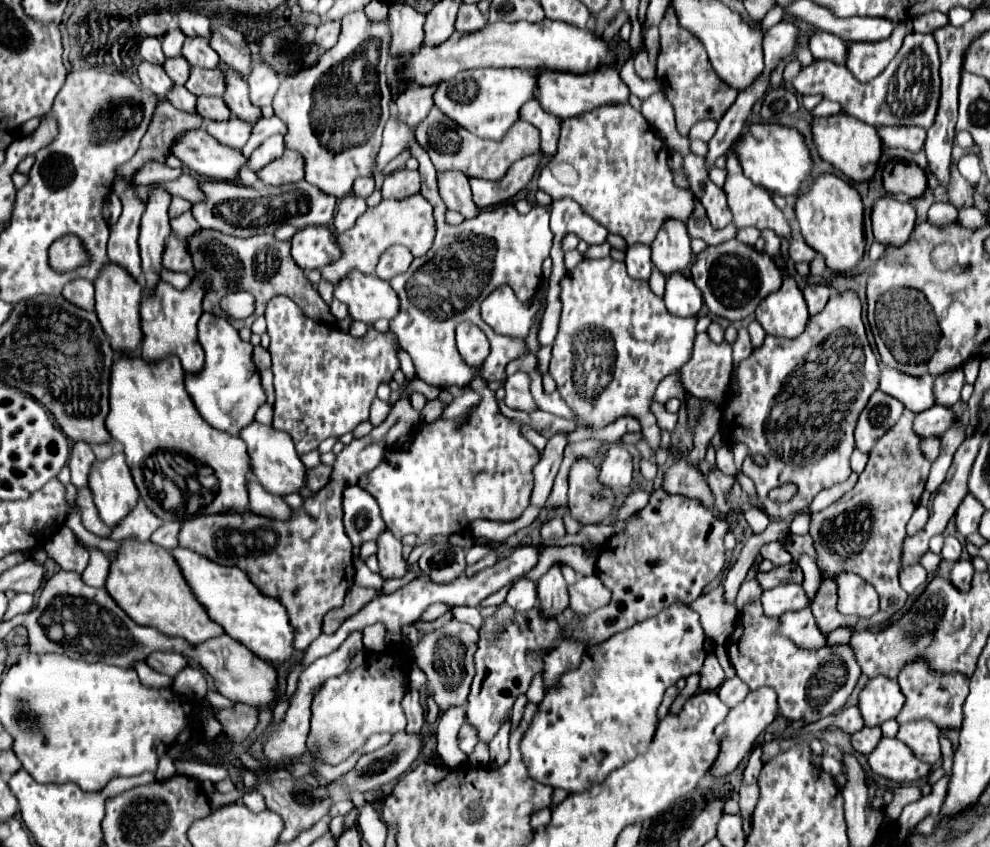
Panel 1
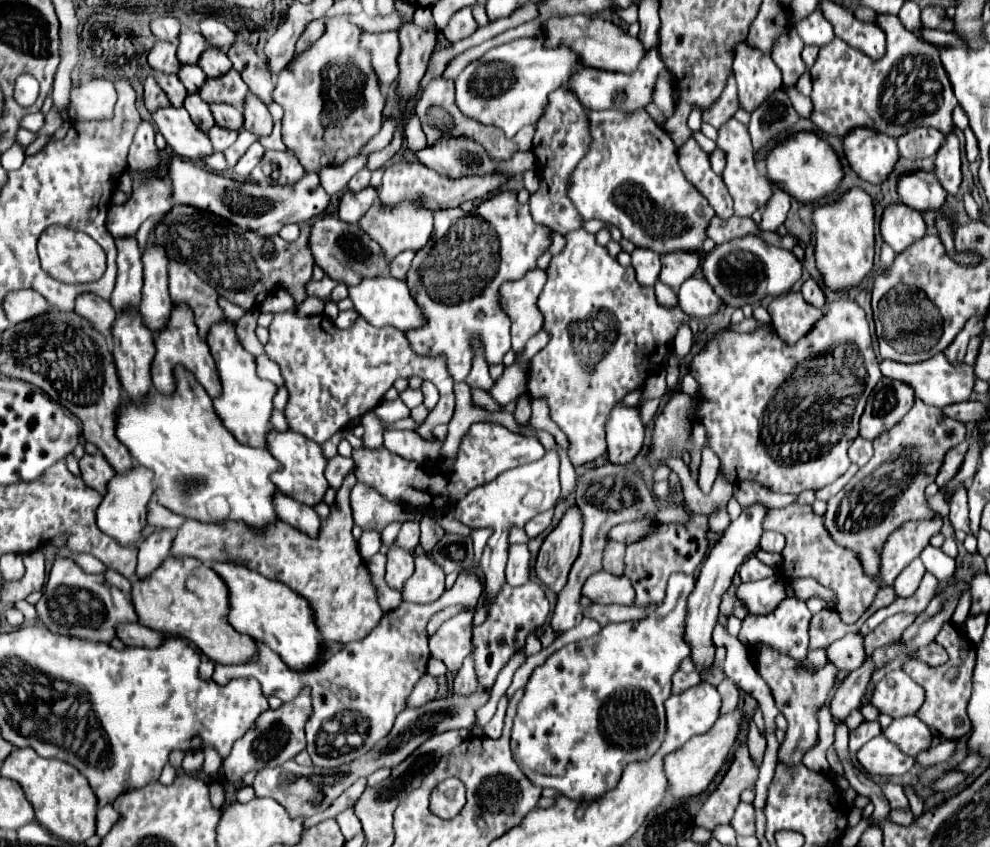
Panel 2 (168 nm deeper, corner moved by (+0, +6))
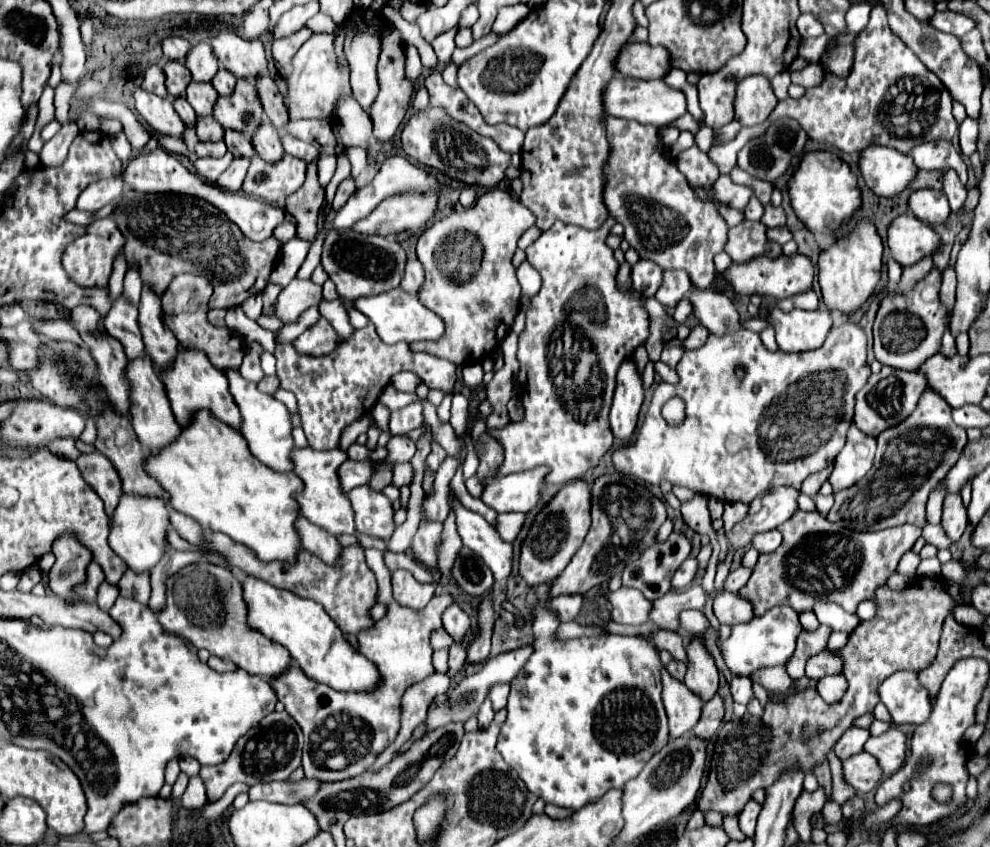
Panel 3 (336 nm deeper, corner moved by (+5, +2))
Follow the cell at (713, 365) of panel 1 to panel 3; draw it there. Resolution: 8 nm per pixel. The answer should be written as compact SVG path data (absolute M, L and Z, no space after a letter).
M772 326L766 328L760 334L760 338L764 344L764 346L770 351L778 351L778 345L775 340L775 331Z

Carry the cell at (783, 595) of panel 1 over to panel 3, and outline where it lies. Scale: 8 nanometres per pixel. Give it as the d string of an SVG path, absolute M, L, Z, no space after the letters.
M719 592L713 600L713 614L721 624L739 624L753 618L753 606L729 592Z

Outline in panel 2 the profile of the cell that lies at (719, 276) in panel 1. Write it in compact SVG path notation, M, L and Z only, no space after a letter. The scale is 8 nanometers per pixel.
M746 234L706 252L702 258L702 274L726 306L742 308L746 304L760 304L768 296L788 292L800 280L802 264L792 252L766 244L760 236Z

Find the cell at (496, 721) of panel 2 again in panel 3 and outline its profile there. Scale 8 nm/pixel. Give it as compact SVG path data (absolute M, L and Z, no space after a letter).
M497 684L493 686L489 698L493 700L493 708L499 710L503 704L507 704L507 696L509 696L509 684Z

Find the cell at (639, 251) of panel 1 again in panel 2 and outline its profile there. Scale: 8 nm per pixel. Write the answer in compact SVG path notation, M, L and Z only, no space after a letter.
M636 248L632 254L632 268L636 270L636 280L642 286L654 286L660 274L660 256L648 248Z

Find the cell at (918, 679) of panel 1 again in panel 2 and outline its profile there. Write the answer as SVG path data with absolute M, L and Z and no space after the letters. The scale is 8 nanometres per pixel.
M946 622L940 630L940 634L936 636L936 642L940 646L946 648L948 652L948 662L942 666L930 666L926 662L920 662L916 658L908 658L902 664L902 670L924 688L926 692L926 700L922 704L922 708L916 712L916 716L926 722L930 728L936 728L944 738L952 740L952 738L960 738L960 736L968 736L970 732L970 720L966 714L966 704L970 700L970 690L972 690L972 670L974 670L974 646L970 644L970 640L966 638L966 634L952 622Z

